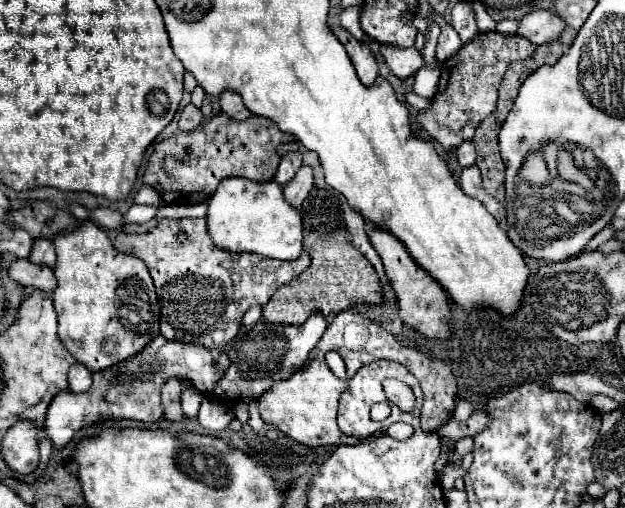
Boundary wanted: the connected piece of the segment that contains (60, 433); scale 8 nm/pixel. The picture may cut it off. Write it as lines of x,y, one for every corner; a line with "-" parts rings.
157,335
133,361
125,361
107,371
93,373
93,387
87,393
59,393
45,413
45,437
49,437
49,441
53,443
53,449
61,451
63,447
67,447
67,443
75,437
79,429
89,427
99,419
131,419
141,423
155,423
163,415
159,395
167,379
183,377
203,395
209,395
221,375
227,371
227,367
229,357
225,353
213,355
201,345
167,341
165,337

